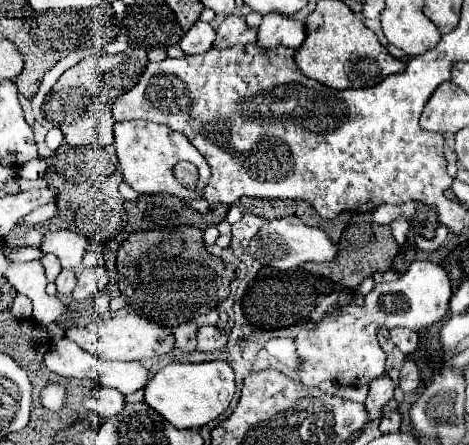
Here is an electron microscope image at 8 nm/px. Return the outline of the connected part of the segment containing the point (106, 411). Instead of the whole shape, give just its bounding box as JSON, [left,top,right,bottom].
[88,386,124,418]

